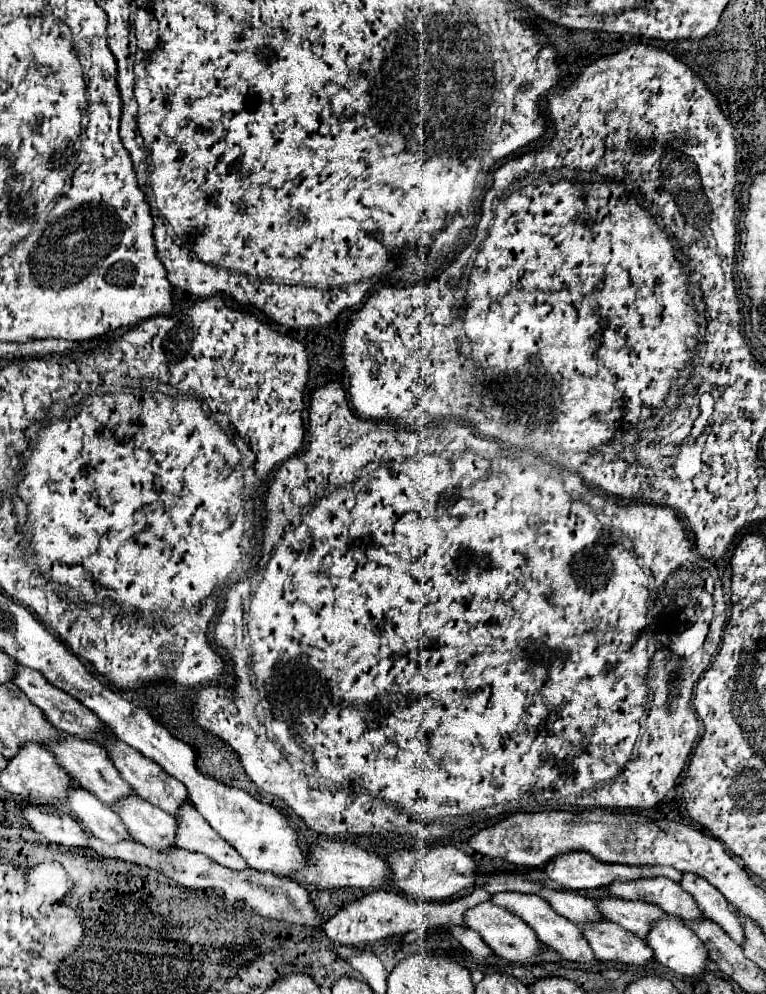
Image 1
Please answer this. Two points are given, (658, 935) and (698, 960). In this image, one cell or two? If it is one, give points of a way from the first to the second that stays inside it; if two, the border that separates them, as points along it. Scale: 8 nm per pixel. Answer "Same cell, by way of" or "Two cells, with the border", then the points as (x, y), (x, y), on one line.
Same cell, by way of (666, 950)

